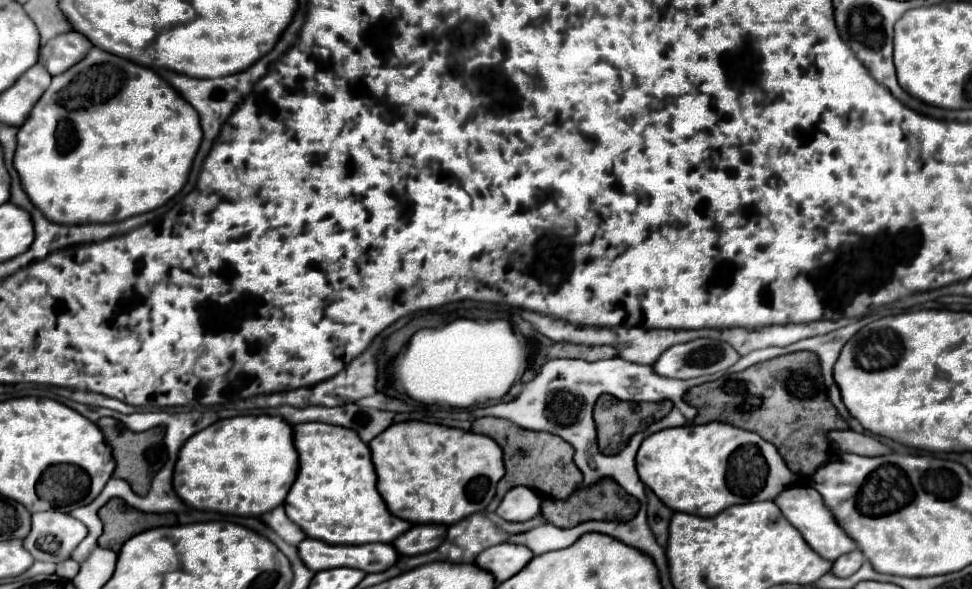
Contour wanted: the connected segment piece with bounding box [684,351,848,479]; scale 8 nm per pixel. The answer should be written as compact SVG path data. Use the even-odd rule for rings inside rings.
M810 351L770 359L766 361L766 367L754 365L740 373L722 375L712 383L692 387L684 395L684 401L698 411L694 423L722 421L758 433L778 449L790 471L802 479L810 477L816 467L830 457L824 435L830 429L848 429L828 401L818 357Z

